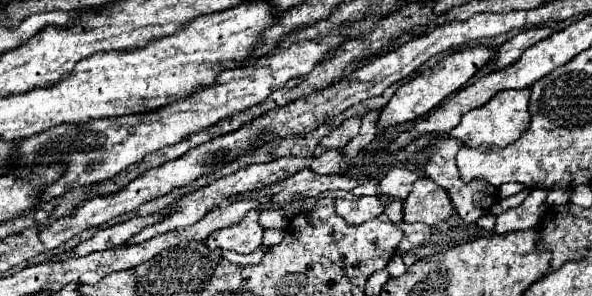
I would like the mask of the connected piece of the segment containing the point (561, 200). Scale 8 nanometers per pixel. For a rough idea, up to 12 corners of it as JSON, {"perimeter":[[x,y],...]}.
{"perimeter":[[550,190],[546,204],[568,204],[568,190]]}

